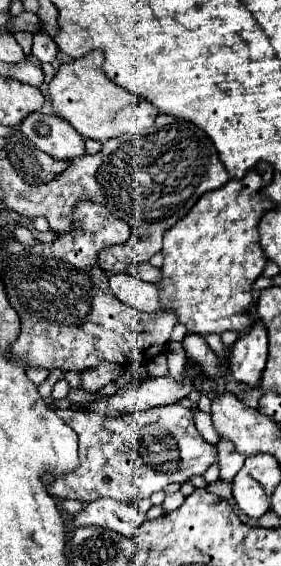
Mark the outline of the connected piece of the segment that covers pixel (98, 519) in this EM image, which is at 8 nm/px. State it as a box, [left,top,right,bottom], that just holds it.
[73,497,145,537]

